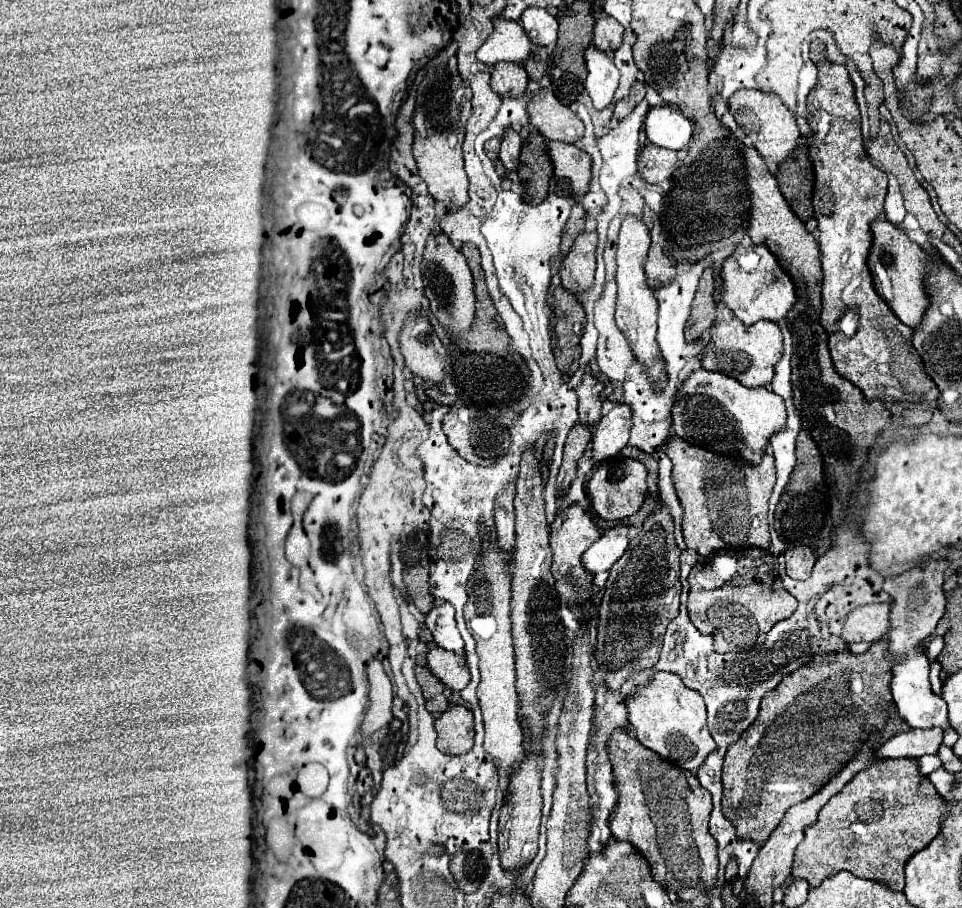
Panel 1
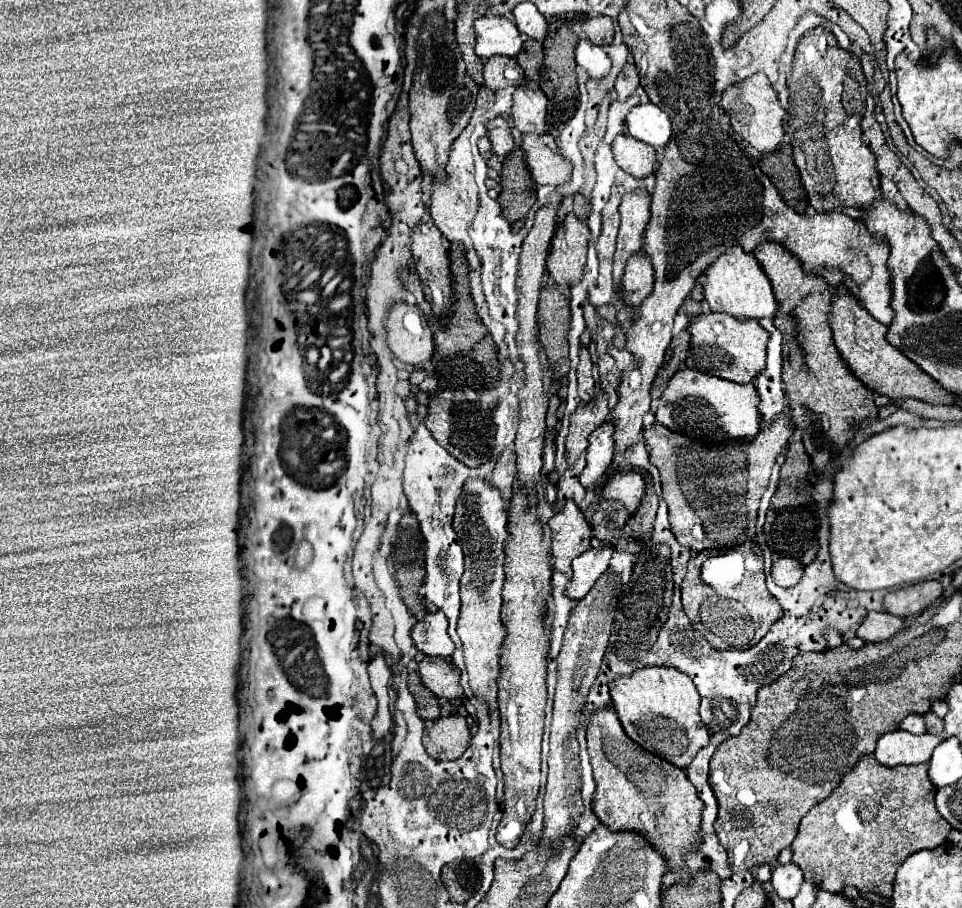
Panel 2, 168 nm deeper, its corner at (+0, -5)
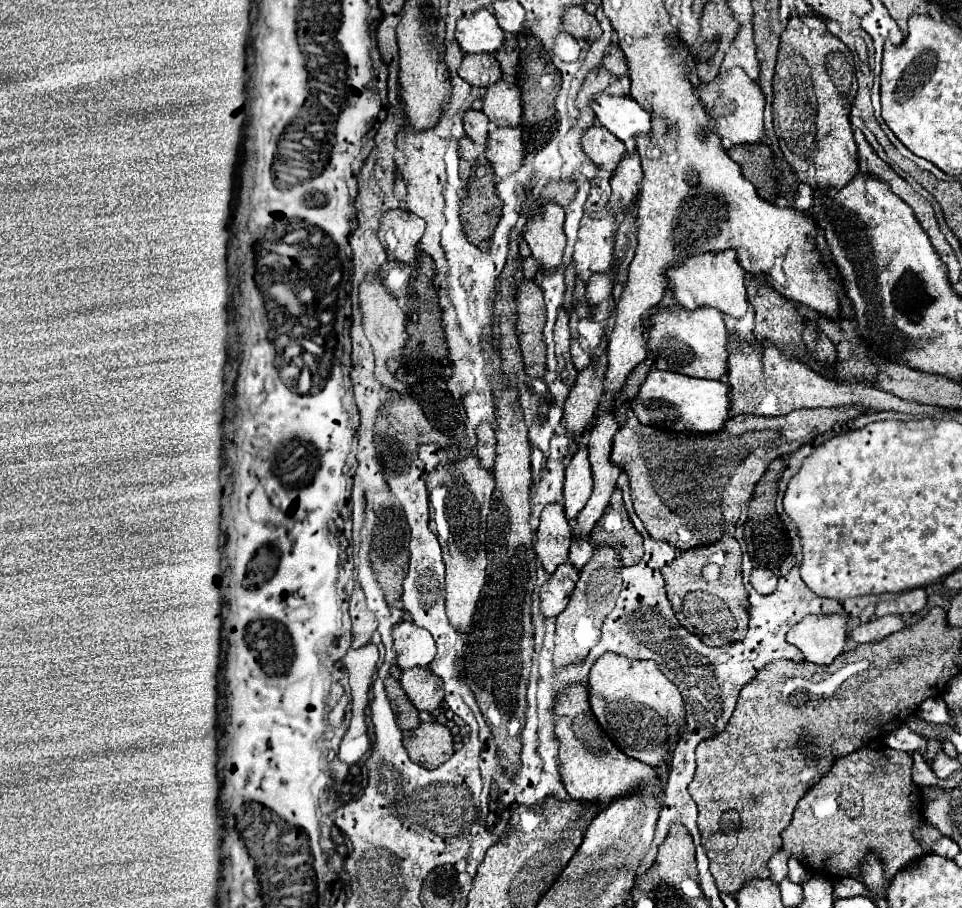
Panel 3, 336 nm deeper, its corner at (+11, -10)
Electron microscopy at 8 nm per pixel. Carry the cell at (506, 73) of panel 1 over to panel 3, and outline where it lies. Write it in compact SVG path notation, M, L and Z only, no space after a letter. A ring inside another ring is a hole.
M465 54L459 76L471 86L493 86L501 80L501 68L493 54Z

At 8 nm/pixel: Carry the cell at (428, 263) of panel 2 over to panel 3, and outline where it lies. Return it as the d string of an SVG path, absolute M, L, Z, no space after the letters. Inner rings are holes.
M397 208L395 212L387 212L383 216L381 228L379 228L379 240L385 246L389 256L417 270L415 250L423 232L425 232L425 222L419 216L403 208Z

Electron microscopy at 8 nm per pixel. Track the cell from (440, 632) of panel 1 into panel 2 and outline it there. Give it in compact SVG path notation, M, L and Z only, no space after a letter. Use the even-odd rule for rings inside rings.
M442 611L428 613L422 621L412 627L412 641L424 655L450 657L454 653L454 643L448 635L448 619Z

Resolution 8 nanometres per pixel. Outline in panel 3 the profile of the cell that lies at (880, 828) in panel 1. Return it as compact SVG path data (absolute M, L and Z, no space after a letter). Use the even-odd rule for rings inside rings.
M859 748L857 752L851 752L849 756L841 758L837 764L833 764L831 772L823 776L805 798L799 800L791 824L783 830L783 850L787 850L791 856L795 856L809 874L825 876L831 884L843 880L843 878L855 878L861 876L861 866L865 856L875 854L885 864L885 878L891 880L901 866L909 864L913 858L923 856L927 850L919 840L915 840L913 832L923 824L923 792L911 778L913 758L905 752L891 750L891 748Z

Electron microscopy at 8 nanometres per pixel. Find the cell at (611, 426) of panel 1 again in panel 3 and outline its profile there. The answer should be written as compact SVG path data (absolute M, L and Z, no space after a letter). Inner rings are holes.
M587 434L579 440L577 452L573 460L569 462L565 470L565 516L573 518L581 512L585 502L591 496L593 488L593 476L591 476L591 464L589 464L589 452L587 452Z

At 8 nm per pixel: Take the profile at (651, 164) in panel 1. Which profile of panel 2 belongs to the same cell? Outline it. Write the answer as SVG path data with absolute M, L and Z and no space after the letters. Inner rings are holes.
M620 135L612 141L612 153L618 167L636 179L644 179L646 175L654 173L656 149L652 145L640 143L630 135Z

